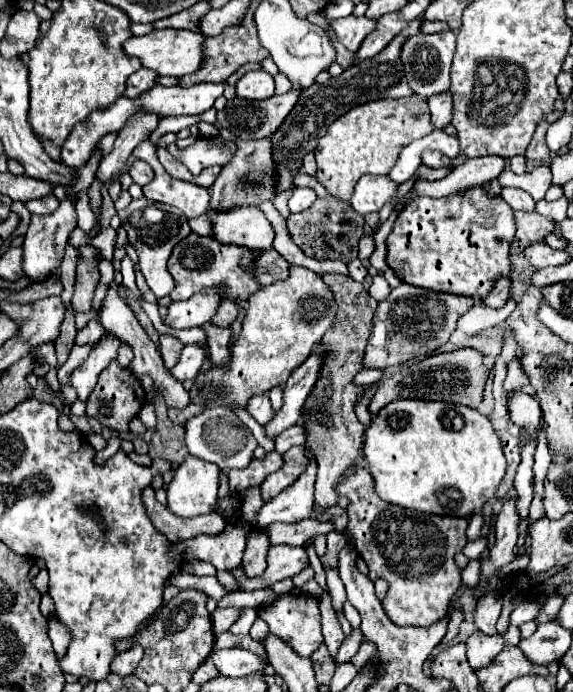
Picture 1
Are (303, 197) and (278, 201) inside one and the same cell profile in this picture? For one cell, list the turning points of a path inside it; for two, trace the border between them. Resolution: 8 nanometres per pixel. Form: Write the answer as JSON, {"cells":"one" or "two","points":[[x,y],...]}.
{"cells":"two","points":[[291,213],[290,209],[288,208],[288,200],[290,200],[290,198],[292,197],[295,187]]}

